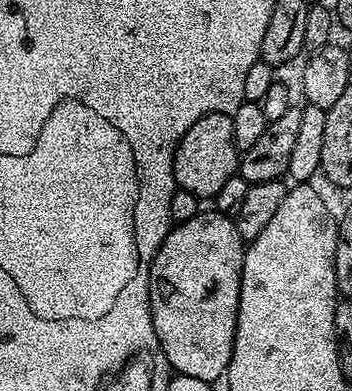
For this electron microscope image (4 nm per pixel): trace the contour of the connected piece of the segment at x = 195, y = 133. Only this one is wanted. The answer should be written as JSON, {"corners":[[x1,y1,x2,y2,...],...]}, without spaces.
{"corners":[[212,112,199,118,199,122,195,122,195,126,191,126,191,130,187,130,177,144,173,159,173,183,198,198,217,197,227,178,238,175,238,172,239,153,235,146,235,130,230,113]]}

